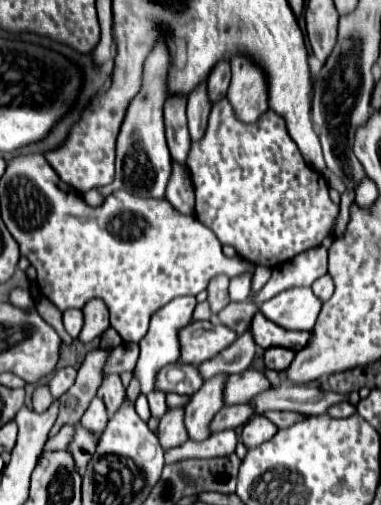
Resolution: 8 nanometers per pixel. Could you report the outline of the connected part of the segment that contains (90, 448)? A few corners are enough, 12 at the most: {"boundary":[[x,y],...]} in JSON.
{"boundary":[[75,425],[71,443],[77,473],[83,473],[97,447],[97,435]]}

